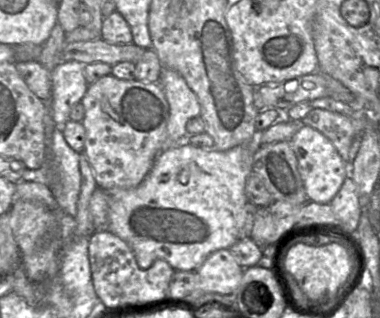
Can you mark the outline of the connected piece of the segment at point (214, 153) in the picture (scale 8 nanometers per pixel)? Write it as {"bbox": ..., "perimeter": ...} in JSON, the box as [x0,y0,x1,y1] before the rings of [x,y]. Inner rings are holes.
{"bbox":[107,117,303,271],"perimeter":[[[283,117],[267,128],[264,131],[257,131],[252,139],[247,141],[246,143],[235,146],[226,151],[220,151],[217,149],[202,149],[195,147],[189,144],[188,139],[178,145],[171,146],[167,149],[163,149],[158,156],[156,157],[152,168],[142,180],[142,182],[133,188],[126,190],[115,190],[114,192],[107,192],[109,195],[109,211],[108,211],[108,225],[107,229],[109,229],[113,234],[117,237],[125,241],[133,250],[134,255],[136,257],[136,261],[138,266],[141,269],[149,268],[153,262],[157,259],[165,260],[173,269],[182,270],[182,271],[191,271],[197,270],[206,258],[216,250],[219,249],[229,249],[233,244],[235,244],[238,240],[240,240],[240,230],[245,221],[245,205],[248,202],[248,199],[245,194],[245,184],[247,178],[253,173],[253,161],[254,155],[258,151],[258,149],[268,143],[279,142],[279,141],[290,141],[291,138],[296,134],[296,132],[301,128],[303,124],[301,121],[294,121],[286,119]]]}

